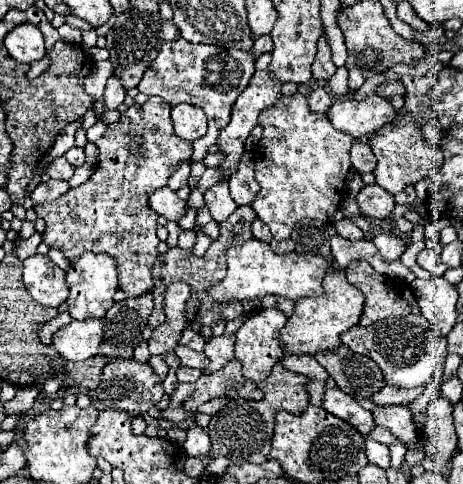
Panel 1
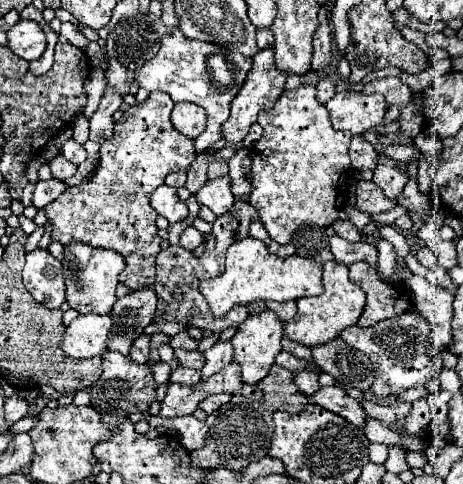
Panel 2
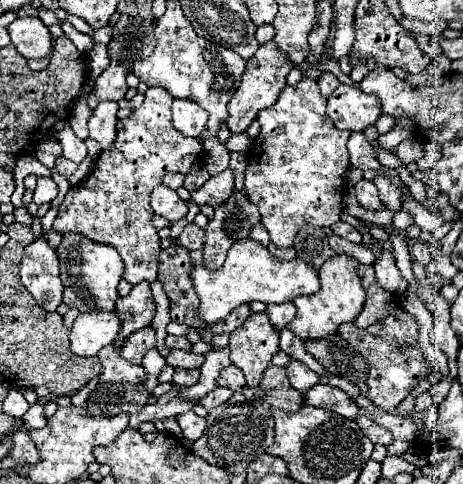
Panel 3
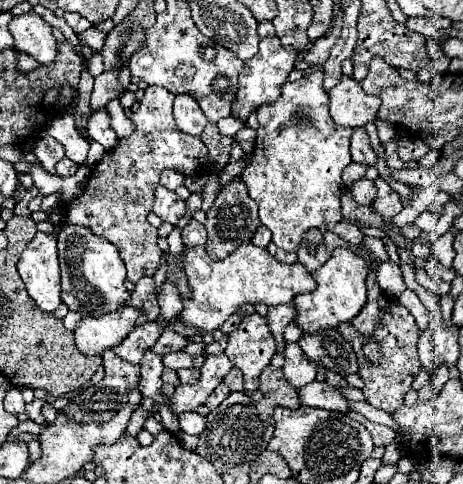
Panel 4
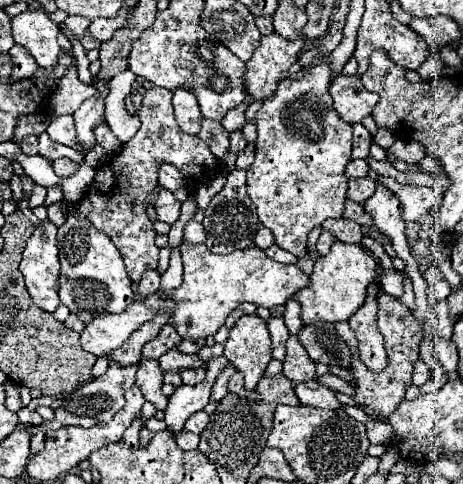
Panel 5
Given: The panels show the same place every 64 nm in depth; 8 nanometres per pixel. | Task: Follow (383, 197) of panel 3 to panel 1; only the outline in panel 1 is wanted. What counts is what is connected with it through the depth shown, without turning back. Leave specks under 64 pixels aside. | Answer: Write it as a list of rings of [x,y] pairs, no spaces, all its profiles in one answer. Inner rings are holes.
[[[406,114],[400,116],[392,128],[380,128],[370,140],[370,146],[372,146],[374,156],[378,158],[378,164],[374,168],[376,184],[390,194],[398,194],[408,184],[416,184],[418,180],[432,176],[434,170],[438,170],[444,164],[442,148],[426,146],[422,138],[422,130]]]

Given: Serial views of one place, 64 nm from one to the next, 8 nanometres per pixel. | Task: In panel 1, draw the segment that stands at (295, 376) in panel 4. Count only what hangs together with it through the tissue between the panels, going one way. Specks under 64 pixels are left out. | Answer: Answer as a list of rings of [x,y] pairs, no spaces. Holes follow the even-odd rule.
[[[308,380],[306,388],[308,388],[308,394],[310,394],[310,402],[320,406],[322,394],[324,394],[324,382],[320,382],[320,380]]]

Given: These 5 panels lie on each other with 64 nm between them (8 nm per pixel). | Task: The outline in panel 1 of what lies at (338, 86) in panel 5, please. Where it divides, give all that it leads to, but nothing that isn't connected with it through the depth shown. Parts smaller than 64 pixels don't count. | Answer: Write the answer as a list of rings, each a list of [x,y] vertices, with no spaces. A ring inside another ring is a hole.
[[[352,94],[340,96],[328,110],[328,118],[336,130],[348,132],[360,138],[368,132],[376,132],[386,122],[396,118],[396,112],[388,100],[374,94],[366,100],[356,100]]]

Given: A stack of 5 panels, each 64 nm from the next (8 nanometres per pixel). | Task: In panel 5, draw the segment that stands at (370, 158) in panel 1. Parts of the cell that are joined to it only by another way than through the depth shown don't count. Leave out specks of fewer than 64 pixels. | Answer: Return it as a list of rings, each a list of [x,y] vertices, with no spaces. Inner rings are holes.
[[[352,124],[354,128],[354,138],[352,138],[352,158],[366,158],[368,148],[372,144],[370,132],[362,124]]]

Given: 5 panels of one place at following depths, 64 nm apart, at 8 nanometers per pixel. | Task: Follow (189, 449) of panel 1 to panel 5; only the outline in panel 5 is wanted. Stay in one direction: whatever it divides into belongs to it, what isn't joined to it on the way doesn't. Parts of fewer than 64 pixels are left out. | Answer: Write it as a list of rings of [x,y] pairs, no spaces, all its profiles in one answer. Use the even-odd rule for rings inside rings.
[[[200,410],[200,412],[196,412],[196,414],[190,416],[190,420],[184,424],[184,430],[200,434],[206,428],[206,424],[208,424],[208,414],[204,410]]]

